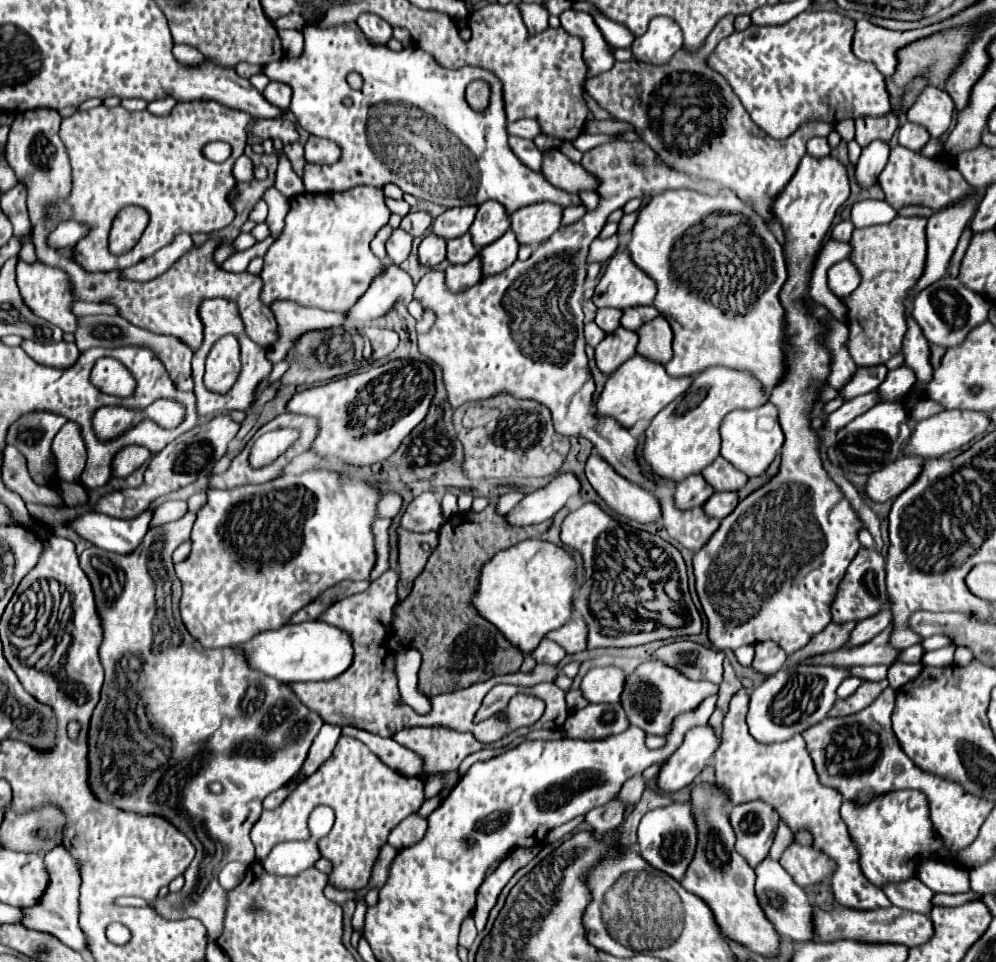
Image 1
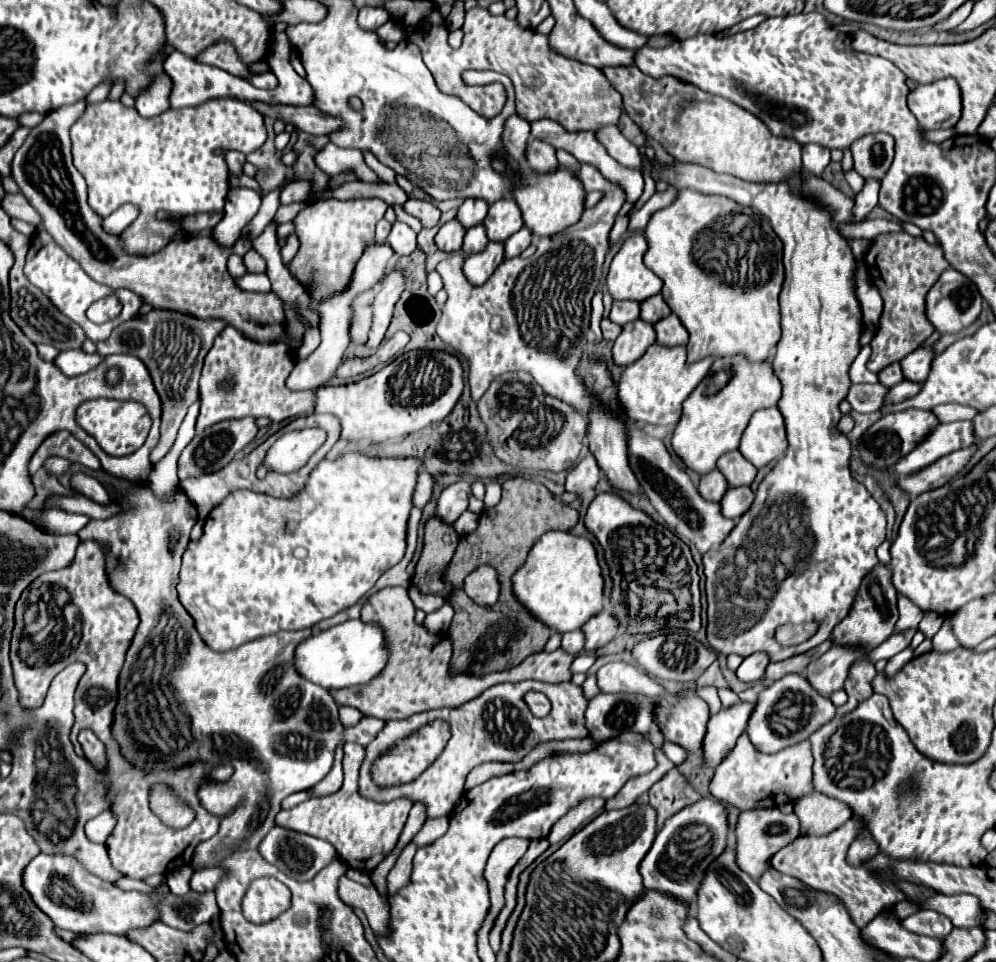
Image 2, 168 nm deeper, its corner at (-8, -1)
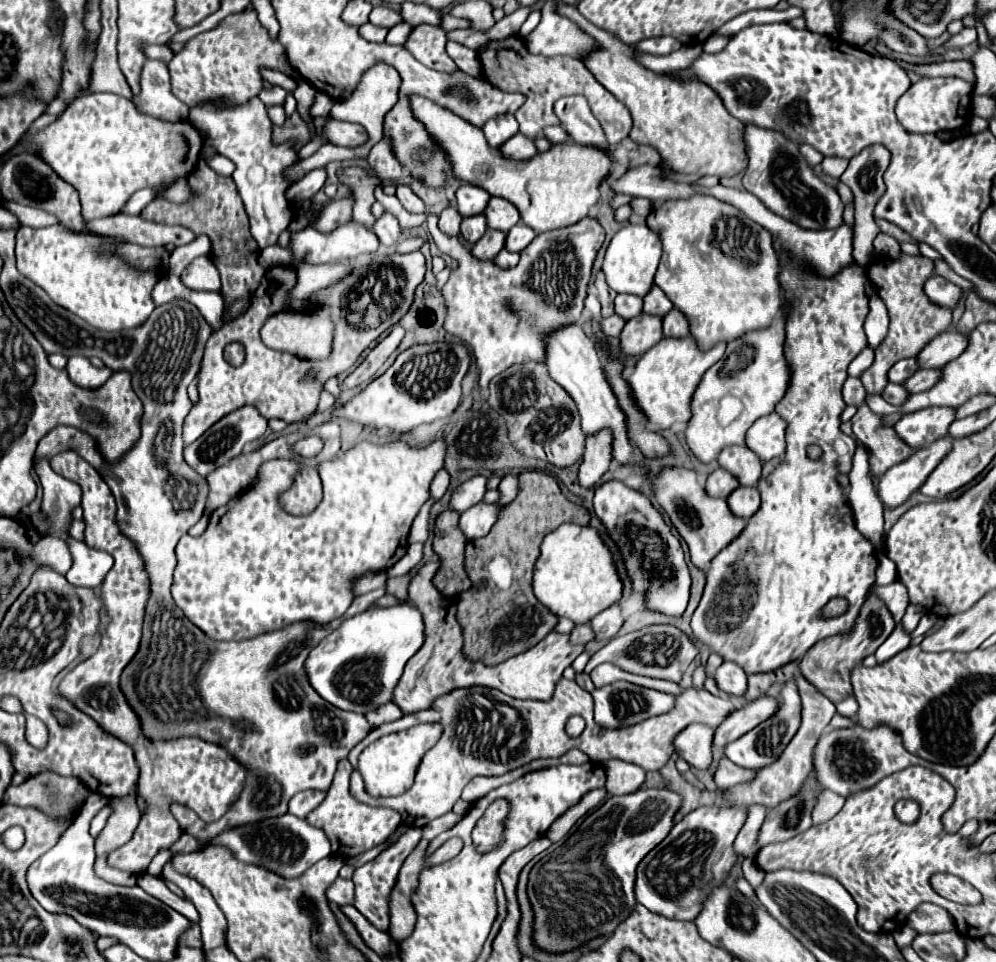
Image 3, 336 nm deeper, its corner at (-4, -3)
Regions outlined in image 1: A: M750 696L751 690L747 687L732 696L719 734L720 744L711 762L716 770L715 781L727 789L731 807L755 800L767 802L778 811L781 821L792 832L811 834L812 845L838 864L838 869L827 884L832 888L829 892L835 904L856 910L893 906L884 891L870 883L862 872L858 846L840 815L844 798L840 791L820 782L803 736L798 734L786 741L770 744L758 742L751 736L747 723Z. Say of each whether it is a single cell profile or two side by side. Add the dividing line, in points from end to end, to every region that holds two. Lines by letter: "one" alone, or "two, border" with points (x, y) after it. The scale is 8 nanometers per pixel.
A: one

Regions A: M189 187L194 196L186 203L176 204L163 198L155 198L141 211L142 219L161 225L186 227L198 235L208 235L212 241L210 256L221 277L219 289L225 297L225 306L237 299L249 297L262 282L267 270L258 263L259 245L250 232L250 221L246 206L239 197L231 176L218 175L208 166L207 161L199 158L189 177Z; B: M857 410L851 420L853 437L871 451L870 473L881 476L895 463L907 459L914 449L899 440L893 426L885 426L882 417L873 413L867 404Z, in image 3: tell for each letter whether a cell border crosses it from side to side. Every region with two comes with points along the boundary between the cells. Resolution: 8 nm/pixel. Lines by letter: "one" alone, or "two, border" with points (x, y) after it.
A: one
B: one

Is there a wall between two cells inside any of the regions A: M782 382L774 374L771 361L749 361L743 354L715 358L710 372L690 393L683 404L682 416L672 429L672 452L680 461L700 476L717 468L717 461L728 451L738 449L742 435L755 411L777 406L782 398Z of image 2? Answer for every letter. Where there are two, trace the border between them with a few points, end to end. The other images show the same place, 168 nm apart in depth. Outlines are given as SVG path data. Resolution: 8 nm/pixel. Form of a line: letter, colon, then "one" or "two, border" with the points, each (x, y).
A: one

